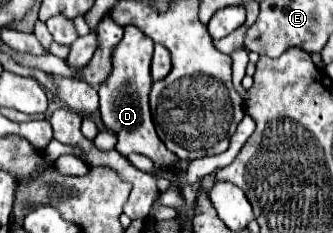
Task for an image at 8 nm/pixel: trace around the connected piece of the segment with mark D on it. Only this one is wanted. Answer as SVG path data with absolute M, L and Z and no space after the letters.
M130 25L124 29L122 41L114 47L114 53L112 53L110 79L106 79L98 89L100 115L106 129L118 137L118 143L116 143L118 153L122 155L140 153L152 159L156 169L174 171L178 169L178 157L174 157L174 153L170 153L166 145L160 141L160 137L156 135L152 115L150 115L150 105L148 105L148 95L150 95L150 85L152 85L152 75L150 75L152 51L154 51L154 41L146 37L138 27Z

